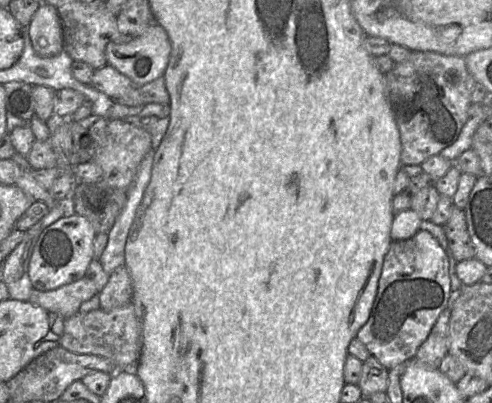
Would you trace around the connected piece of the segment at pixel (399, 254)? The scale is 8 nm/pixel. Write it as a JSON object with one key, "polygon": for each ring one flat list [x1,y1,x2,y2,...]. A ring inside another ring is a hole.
{"polygon":[[418,230,411,238,392,241,383,261,369,319,359,329,357,338,370,354,387,370,415,358,417,350,427,339,432,327,443,310,448,308,451,296,448,258,439,242,427,231]]}

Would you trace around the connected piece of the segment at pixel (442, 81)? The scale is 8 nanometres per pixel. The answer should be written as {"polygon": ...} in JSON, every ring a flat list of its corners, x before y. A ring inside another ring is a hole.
{"polygon":[[412,51,407,59,397,62,385,73,385,79,385,96,400,133,402,165,420,165,427,158,438,155,458,138,470,118,468,108,472,103,471,92,476,83,467,69,465,57,430,51]]}

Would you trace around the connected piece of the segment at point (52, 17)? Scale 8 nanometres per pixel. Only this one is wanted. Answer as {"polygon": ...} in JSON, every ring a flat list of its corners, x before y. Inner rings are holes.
{"polygon":[[42,3,26,30,39,56,52,57,64,51,62,23,56,7]]}

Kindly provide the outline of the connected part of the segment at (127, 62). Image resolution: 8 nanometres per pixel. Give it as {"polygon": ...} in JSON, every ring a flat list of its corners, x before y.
{"polygon":[[158,24,127,43,109,43,105,54,108,65,141,87,163,77,169,62,171,43]]}

